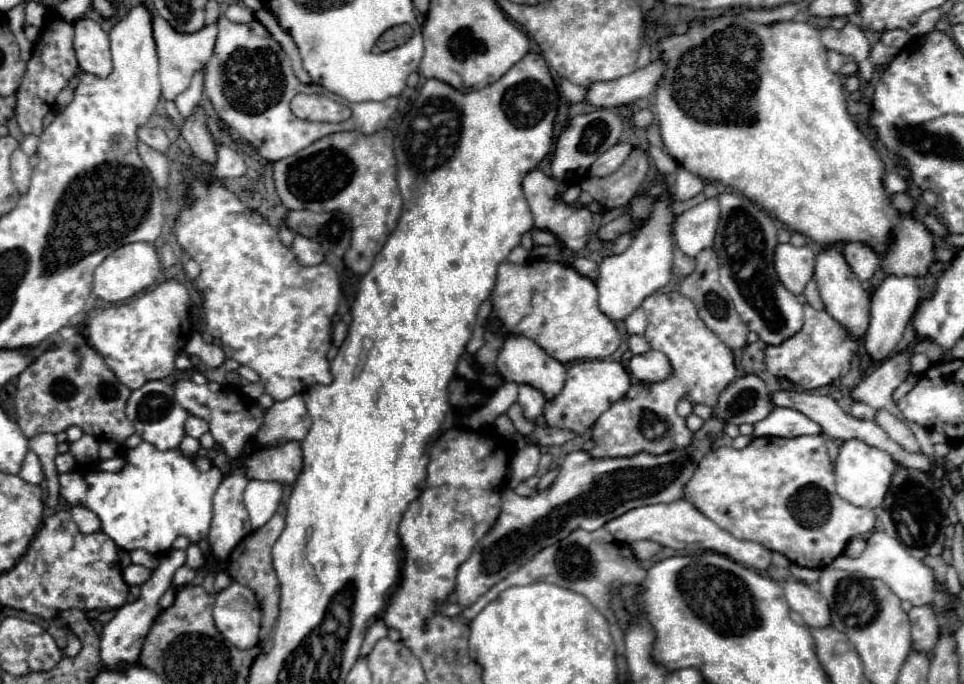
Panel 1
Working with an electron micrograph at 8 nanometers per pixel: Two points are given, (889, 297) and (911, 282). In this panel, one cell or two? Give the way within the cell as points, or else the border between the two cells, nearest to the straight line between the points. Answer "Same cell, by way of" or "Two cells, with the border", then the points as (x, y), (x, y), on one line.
Same cell, by way of (899, 291)

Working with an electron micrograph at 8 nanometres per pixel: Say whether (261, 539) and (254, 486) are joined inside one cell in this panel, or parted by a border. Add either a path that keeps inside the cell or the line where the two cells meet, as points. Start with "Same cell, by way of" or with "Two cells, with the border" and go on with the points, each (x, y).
Two cells, with the border (252, 531), (256, 531), (263, 527), (265, 523), (268, 523), (277, 512), (279, 505), (284, 502)

